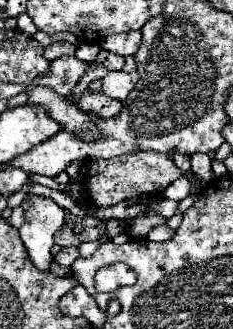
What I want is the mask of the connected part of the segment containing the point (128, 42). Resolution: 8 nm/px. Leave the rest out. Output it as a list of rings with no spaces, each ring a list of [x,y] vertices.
[[[121,32],[121,34],[111,34],[103,40],[101,48],[103,50],[109,50],[109,52],[115,52],[115,54],[121,54],[121,56],[133,56],[137,50],[139,50],[139,44],[141,44],[141,32]]]

